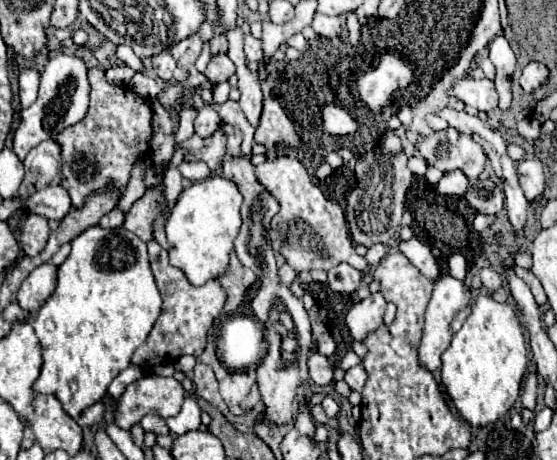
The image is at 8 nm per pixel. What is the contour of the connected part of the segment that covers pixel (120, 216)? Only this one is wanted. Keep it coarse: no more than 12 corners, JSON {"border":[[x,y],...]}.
{"border":[[120,208],[110,210],[100,226],[120,226],[124,222],[124,212]]}

